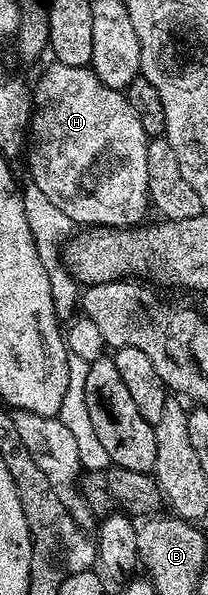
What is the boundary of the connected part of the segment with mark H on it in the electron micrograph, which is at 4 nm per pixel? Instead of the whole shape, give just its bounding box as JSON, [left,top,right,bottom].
[26,62,150,228]

